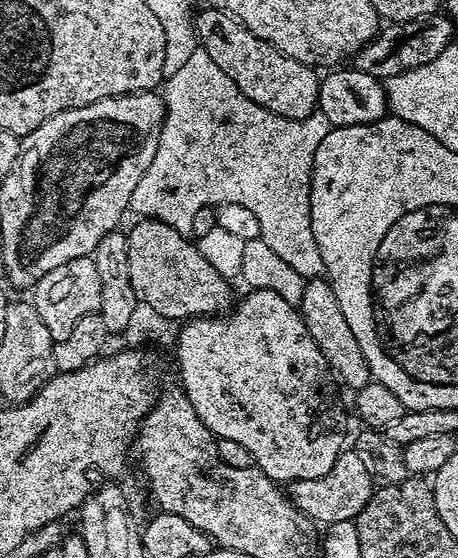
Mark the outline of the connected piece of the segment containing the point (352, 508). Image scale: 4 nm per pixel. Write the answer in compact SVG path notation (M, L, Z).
M344 451L339 454L337 463L333 463L333 467L325 475L317 479L290 482L289 496L304 515L326 527L342 521L354 521L365 507L365 503L369 503L376 488L377 482L371 478L369 467L361 461L361 455L353 451Z

